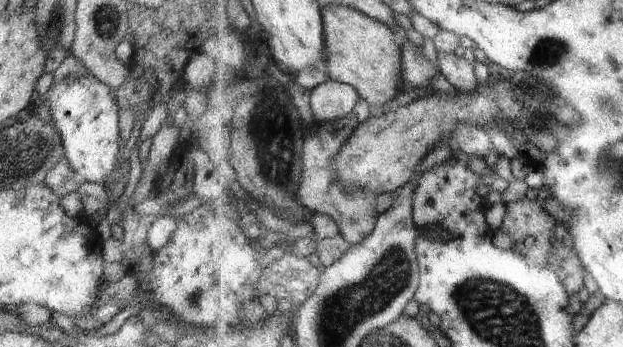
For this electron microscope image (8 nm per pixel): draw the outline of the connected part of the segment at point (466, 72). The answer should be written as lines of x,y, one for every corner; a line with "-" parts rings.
455,52
439,54
438,57
443,75
460,93
471,94
477,90
479,79
474,63

